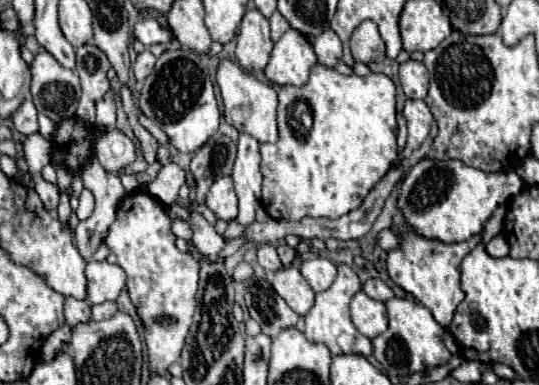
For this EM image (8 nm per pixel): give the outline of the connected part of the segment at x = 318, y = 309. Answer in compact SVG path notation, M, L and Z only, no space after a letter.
M339 264L337 270L339 272L337 272L335 282L325 292L319 292L315 296L315 304L305 316L305 332L303 334L307 340L313 340L317 344L325 344L329 348L331 356L339 356L339 354L369 356L373 352L371 340L365 338L363 334L359 334L359 330L353 326L351 316L349 316L349 302L351 302L353 294L357 294L361 290L361 282L349 266Z

